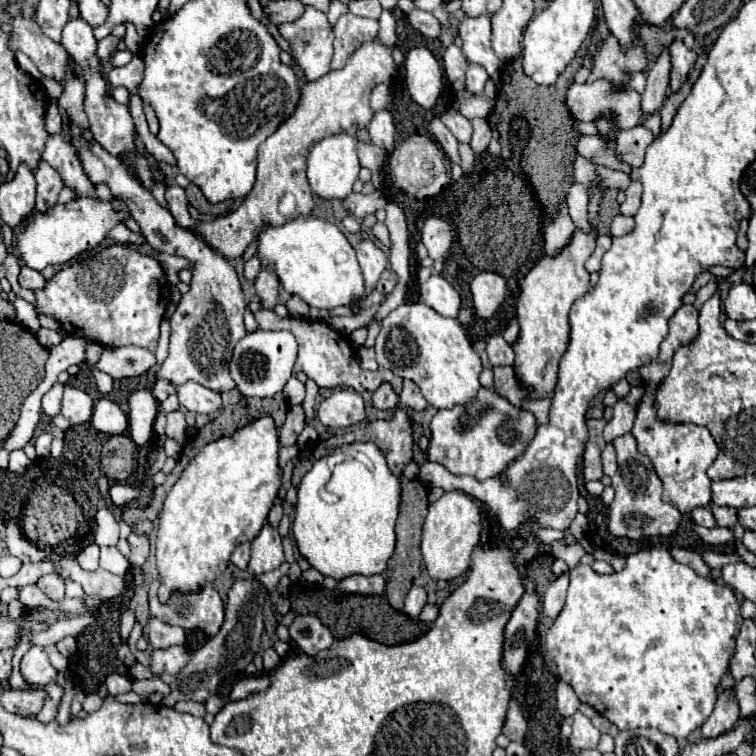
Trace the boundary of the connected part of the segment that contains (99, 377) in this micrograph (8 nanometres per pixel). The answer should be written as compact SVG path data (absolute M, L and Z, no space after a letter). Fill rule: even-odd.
M93 370L93 376L95 376L97 388L99 388L101 394L111 394L113 392L113 378L109 374L103 374L99 370Z

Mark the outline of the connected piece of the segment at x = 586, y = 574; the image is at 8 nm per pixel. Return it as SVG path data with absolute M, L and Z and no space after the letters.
M661 546L661 548L651 548L651 550L641 550L637 554L631 554L627 558L627 566L621 572L615 572L611 576L597 574L587 564L579 564L577 568L573 568L569 572L569 590L567 590L565 606L545 636L545 648L557 664L559 678L575 690L575 694L579 696L581 702L591 704L599 714L603 714L607 720L611 720L619 730L635 730L641 726L653 726L653 728L661 730L663 734L671 734L677 740L681 740L681 738L687 738L695 728L699 728L713 712L713 706L717 700L717 684L729 668L729 660L735 650L735 636L739 632L741 622L743 622L743 618L739 612L739 602L729 586L721 586L703 576L697 576L689 566L675 562L669 556L669 550Z

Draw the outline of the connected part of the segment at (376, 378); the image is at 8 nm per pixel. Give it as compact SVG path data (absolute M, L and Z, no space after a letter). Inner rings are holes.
M259 310L255 312L255 320L261 330L289 330L297 342L299 342L299 356L297 364L301 370L321 388L335 388L335 386L345 386L353 388L357 392L363 390L377 390L381 382L391 382L395 392L401 392L401 380L395 378L389 370L377 370L377 372L365 372L359 368L355 360L353 346L347 338L343 338L339 332L335 332L329 324L325 322L315 322L315 320L299 320L299 318L281 318L275 312L269 310Z

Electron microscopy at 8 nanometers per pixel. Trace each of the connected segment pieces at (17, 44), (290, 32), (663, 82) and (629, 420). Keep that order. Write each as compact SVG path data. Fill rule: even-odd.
M25 16L11 18L11 26L13 26L13 34L9 38L11 48L25 52L45 78L53 78L59 84L65 84L69 60L67 50L61 44L53 42L51 38L43 36L41 28L33 18Z
M305 6L305 12L299 20L287 22L287 24L279 24L279 34L289 42L291 46L291 54L297 60L305 80L317 80L321 76L325 76L331 70L331 56L333 56L333 26L327 20L325 12L319 12L311 6Z
M665 48L659 60L647 72L647 86L645 92L641 94L643 114L655 114L663 106L669 88L669 70L671 70L671 58Z
M619 400L619 402L613 406L613 418L607 422L607 426L605 426L605 430L603 430L605 442L611 444L615 438L631 432L633 420L635 420L635 408L633 408L631 404Z

